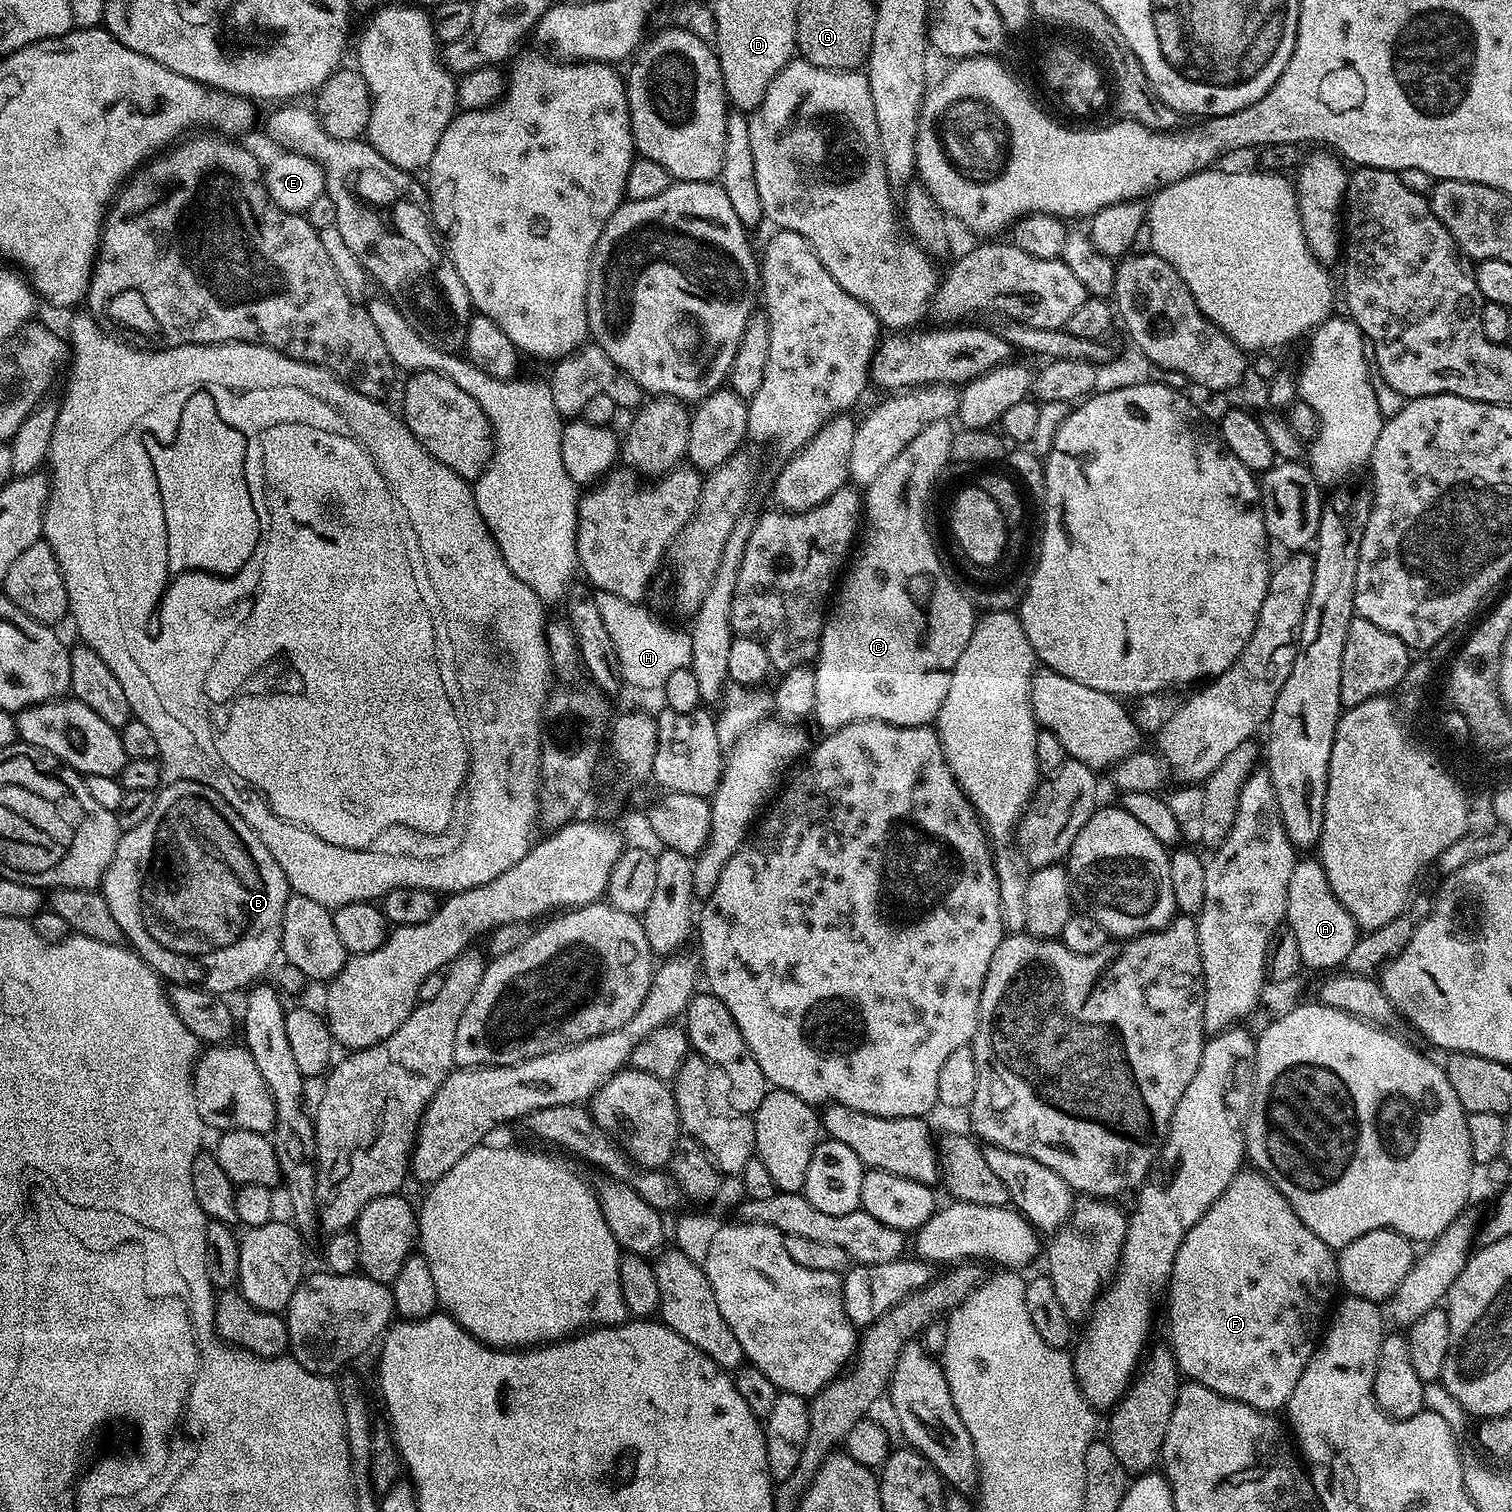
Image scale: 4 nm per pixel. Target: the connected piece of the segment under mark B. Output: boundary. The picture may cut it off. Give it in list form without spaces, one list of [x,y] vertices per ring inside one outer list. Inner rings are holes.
[[[176,778],[173,781],[173,784],[165,783],[156,792],[153,812],[139,826],[134,826],[134,830],[121,835],[118,846],[114,850],[114,858],[102,881],[106,906],[110,910],[110,914],[114,914],[114,922],[118,922],[118,926],[122,926],[122,934],[132,951],[137,952],[143,960],[151,961],[161,977],[173,976],[173,981],[196,984],[198,978],[192,973],[191,966],[176,960],[176,956],[185,956],[188,960],[200,956],[201,966],[208,968],[212,964],[212,952],[220,952],[225,948],[228,953],[224,956],[224,964],[226,967],[232,968],[232,972],[222,973],[220,980],[228,988],[242,987],[241,989],[243,989],[253,983],[252,976],[248,972],[266,971],[268,963],[280,952],[280,923],[290,895],[288,879],[286,874],[282,874],[282,866],[278,866],[278,862],[274,862],[274,854],[270,854],[270,850],[266,850],[266,846],[262,846],[262,838],[258,838],[258,834],[254,834],[254,830],[250,830],[250,826],[238,814],[238,810],[234,810],[234,806],[230,806],[230,802],[226,802],[226,798],[222,798],[222,794],[193,780]]]

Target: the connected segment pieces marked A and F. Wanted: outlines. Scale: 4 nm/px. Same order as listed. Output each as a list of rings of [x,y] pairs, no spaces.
[[[1316,858],[1297,859],[1294,874],[1290,874],[1286,923],[1294,930],[1294,938],[1298,938],[1300,963],[1305,969],[1339,969],[1347,961],[1350,950],[1354,950],[1358,939],[1354,918],[1340,905],[1334,890],[1330,890],[1326,870]]]
[[[1251,1171],[1237,1172],[1230,1186],[1226,1186],[1226,1190],[1210,1206],[1210,1210],[1206,1210],[1206,1214],[1198,1218],[1198,1222],[1186,1234],[1182,1246],[1178,1246],[1178,1254],[1172,1263],[1172,1275],[1168,1277],[1166,1285],[1168,1336],[1172,1339],[1170,1347],[1172,1355],[1176,1357],[1176,1367],[1189,1381],[1206,1386],[1231,1400],[1248,1404],[1259,1412],[1272,1414],[1277,1411],[1275,1408],[1283,1409],[1287,1405],[1290,1394],[1294,1394],[1294,1386],[1298,1386],[1298,1378],[1302,1378],[1302,1370],[1306,1370],[1306,1362],[1316,1350],[1322,1325],[1333,1303],[1332,1295],[1338,1292],[1336,1275],[1338,1256],[1333,1249],[1326,1246],[1326,1242],[1322,1242],[1322,1238],[1318,1238],[1318,1234],[1314,1234],[1314,1230],[1310,1230],[1302,1222],[1302,1218],[1298,1218],[1288,1199],[1265,1178],[1263,1172]]]

